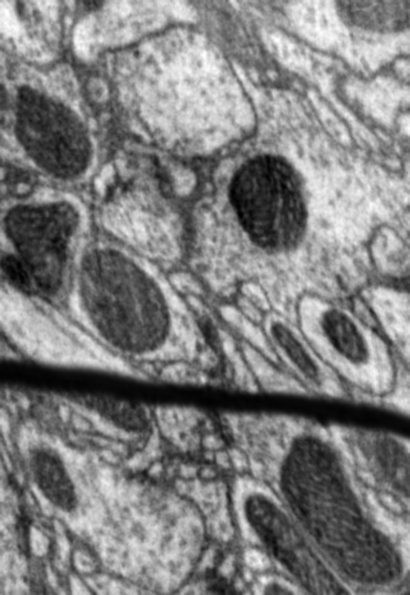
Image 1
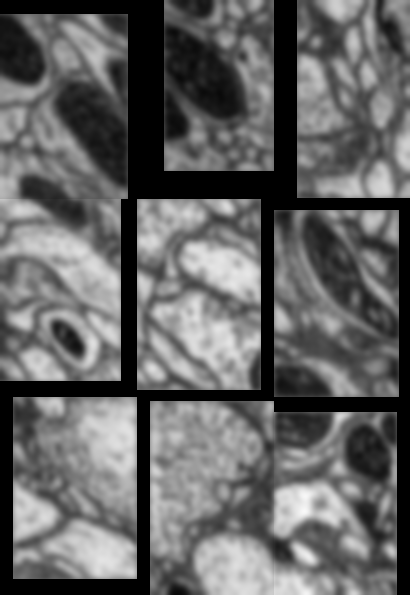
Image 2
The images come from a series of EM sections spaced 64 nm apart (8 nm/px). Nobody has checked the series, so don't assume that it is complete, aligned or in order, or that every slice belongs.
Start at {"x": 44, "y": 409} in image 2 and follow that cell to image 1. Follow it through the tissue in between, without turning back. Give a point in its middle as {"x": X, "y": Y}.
{"x": 391, "y": 258}

